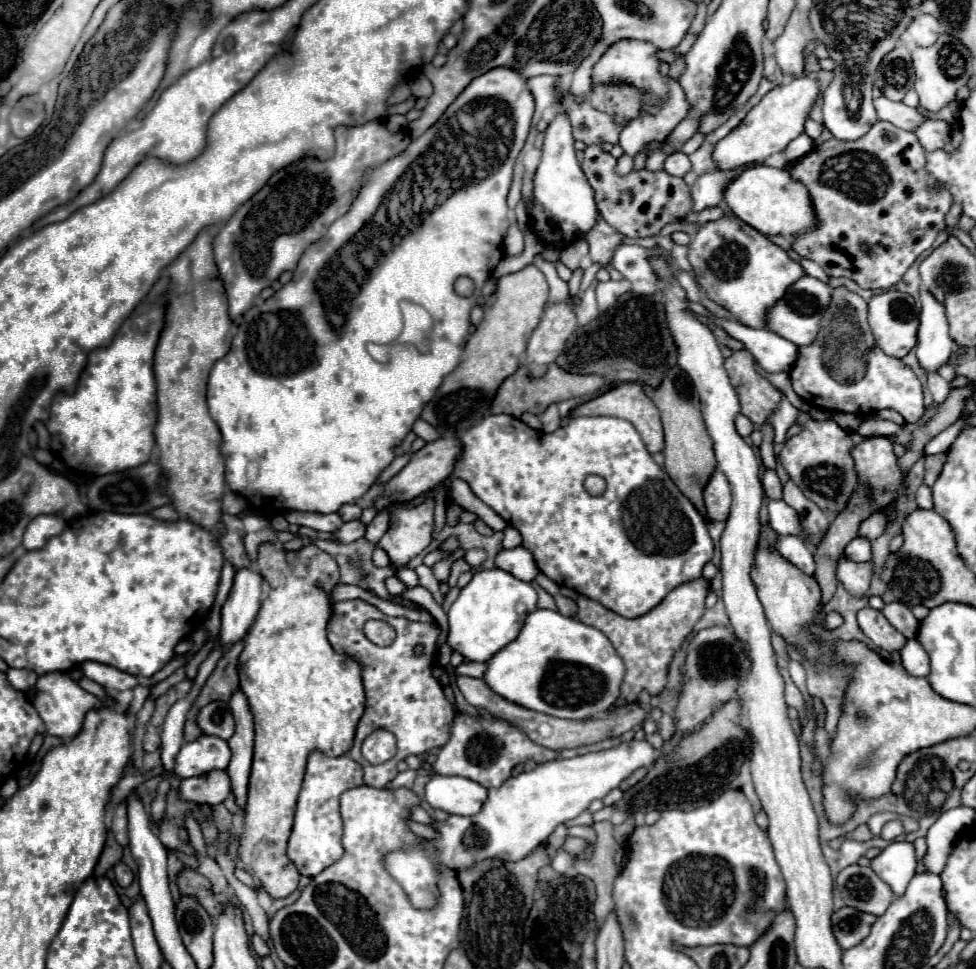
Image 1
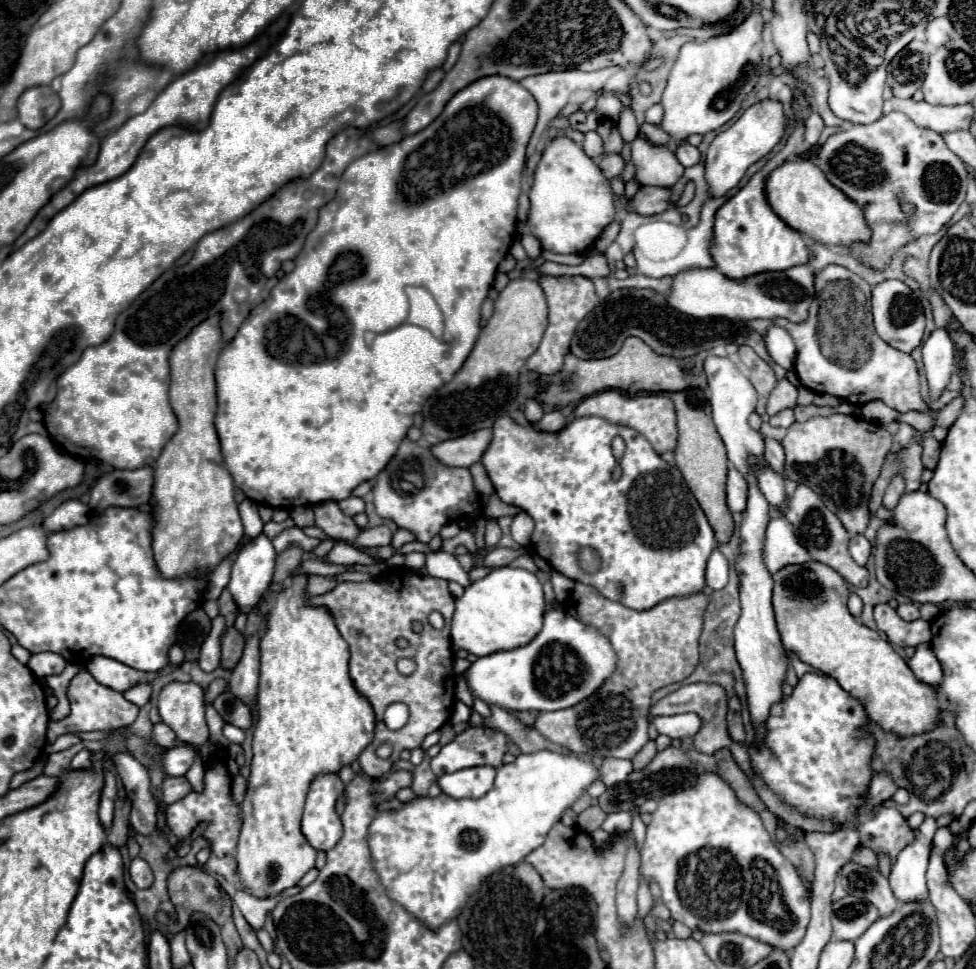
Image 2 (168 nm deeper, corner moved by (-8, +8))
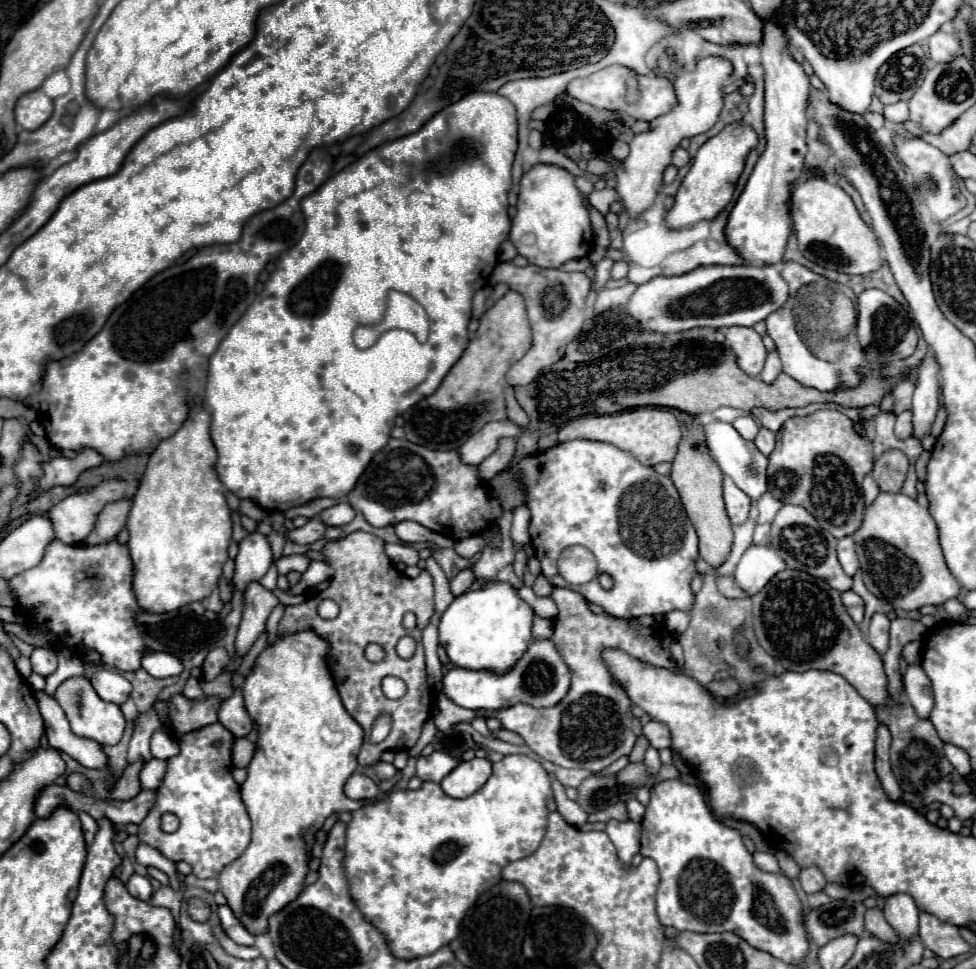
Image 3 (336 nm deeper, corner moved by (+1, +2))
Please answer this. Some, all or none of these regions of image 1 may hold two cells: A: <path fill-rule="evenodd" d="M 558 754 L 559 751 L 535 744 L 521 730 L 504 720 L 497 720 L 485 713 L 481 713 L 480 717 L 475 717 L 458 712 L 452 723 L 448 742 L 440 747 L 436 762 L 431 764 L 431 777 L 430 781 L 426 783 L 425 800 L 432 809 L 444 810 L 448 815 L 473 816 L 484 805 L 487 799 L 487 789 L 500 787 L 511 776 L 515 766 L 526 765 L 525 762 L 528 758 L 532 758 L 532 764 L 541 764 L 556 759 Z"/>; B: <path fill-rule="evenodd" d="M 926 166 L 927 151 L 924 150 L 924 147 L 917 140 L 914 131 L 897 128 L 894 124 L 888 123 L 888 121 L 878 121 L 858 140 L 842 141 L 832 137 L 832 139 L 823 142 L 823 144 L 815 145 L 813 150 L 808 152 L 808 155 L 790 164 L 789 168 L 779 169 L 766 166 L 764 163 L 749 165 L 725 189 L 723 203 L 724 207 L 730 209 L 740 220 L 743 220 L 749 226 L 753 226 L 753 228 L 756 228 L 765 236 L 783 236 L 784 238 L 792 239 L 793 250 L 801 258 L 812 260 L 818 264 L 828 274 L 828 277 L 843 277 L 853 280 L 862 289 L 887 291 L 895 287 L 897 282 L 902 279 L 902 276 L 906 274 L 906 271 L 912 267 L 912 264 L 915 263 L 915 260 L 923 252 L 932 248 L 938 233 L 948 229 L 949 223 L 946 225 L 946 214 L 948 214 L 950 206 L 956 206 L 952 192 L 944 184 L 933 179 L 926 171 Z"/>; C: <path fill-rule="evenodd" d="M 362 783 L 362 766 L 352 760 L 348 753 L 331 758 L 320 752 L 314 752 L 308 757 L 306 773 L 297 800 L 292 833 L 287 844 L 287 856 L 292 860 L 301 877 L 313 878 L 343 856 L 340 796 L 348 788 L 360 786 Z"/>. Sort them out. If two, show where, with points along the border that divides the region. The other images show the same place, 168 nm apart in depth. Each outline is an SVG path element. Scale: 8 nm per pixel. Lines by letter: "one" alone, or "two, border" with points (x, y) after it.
A: two, border (431, 774), (459, 775), (473, 779), (487, 788)
B: two, border (789, 168), (788, 171), (807, 189), (816, 215), (815, 227), (800, 233), (792, 239)
C: one

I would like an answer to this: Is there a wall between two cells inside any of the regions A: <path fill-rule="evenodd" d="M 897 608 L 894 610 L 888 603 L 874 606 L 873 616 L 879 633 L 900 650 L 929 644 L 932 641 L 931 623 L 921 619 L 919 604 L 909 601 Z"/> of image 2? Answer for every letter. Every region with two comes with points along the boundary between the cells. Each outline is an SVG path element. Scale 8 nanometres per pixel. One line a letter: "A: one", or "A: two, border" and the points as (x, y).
A: two, border (897, 610), (896, 612), (908, 621), (920, 619)

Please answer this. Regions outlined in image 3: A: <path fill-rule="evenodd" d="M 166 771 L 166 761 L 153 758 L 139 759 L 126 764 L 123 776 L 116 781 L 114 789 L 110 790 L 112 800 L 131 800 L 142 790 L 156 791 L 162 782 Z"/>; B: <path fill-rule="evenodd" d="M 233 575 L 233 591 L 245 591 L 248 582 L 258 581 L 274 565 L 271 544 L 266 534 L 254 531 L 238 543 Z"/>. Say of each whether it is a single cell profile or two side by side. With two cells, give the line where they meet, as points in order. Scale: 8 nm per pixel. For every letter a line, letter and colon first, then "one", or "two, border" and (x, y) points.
A: two, border (144, 761), (138, 771), (139, 784), (142, 789)
B: one

